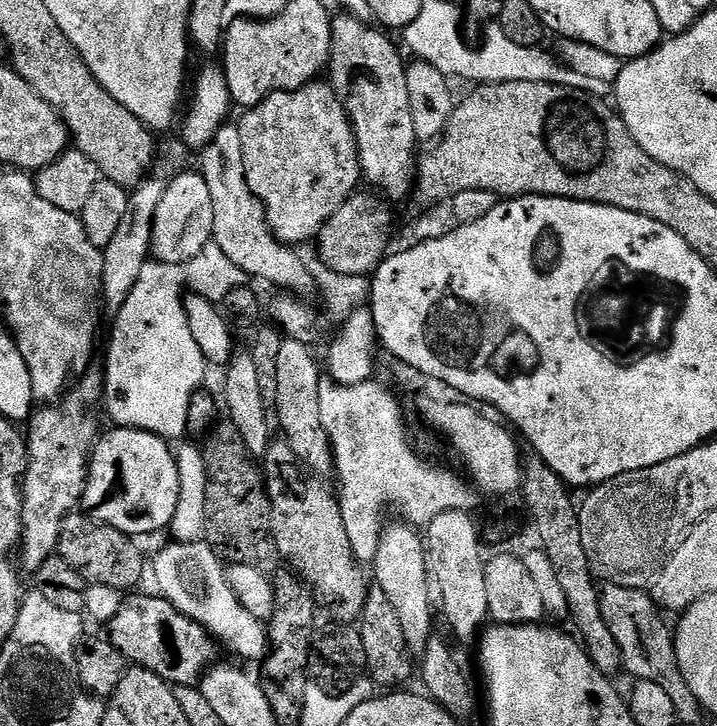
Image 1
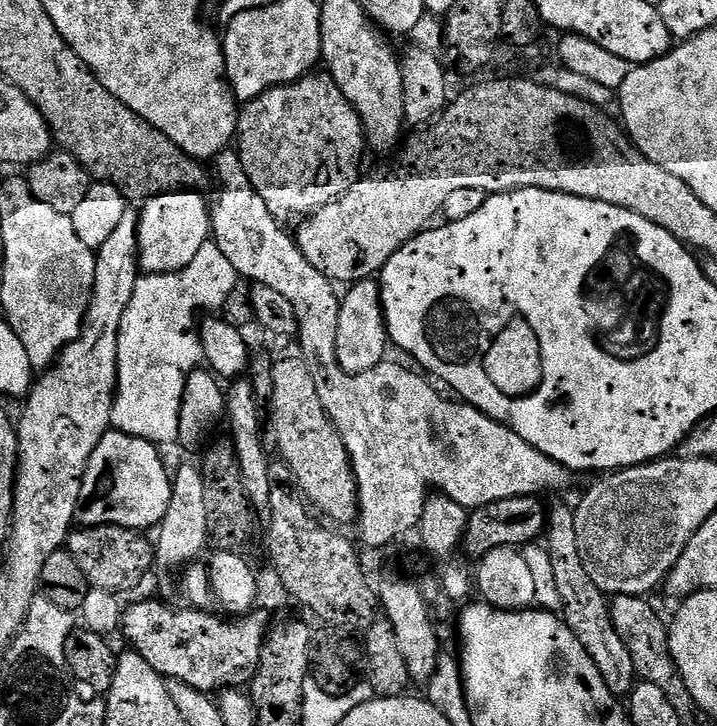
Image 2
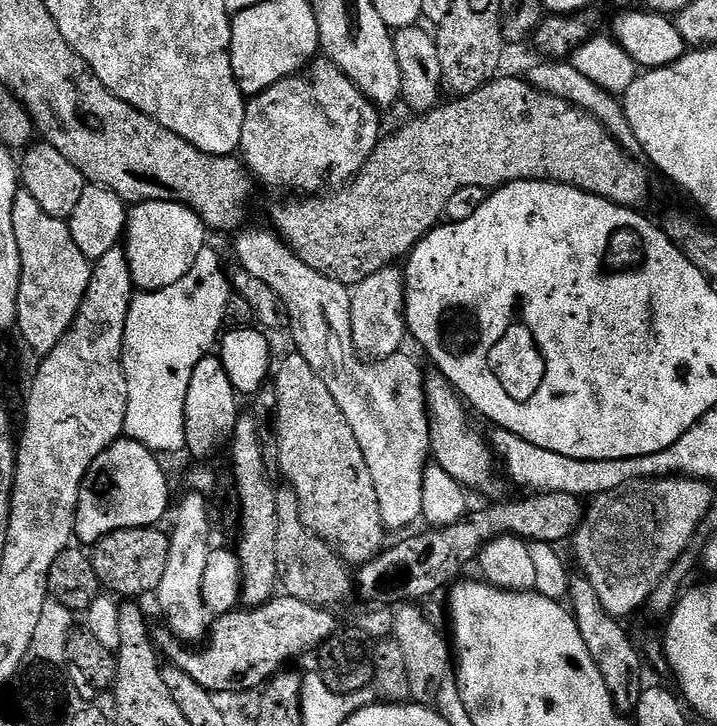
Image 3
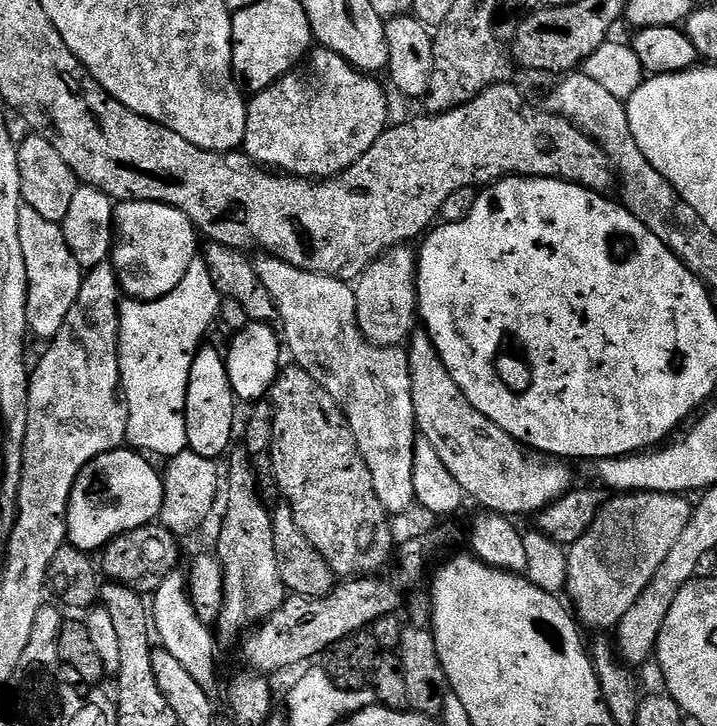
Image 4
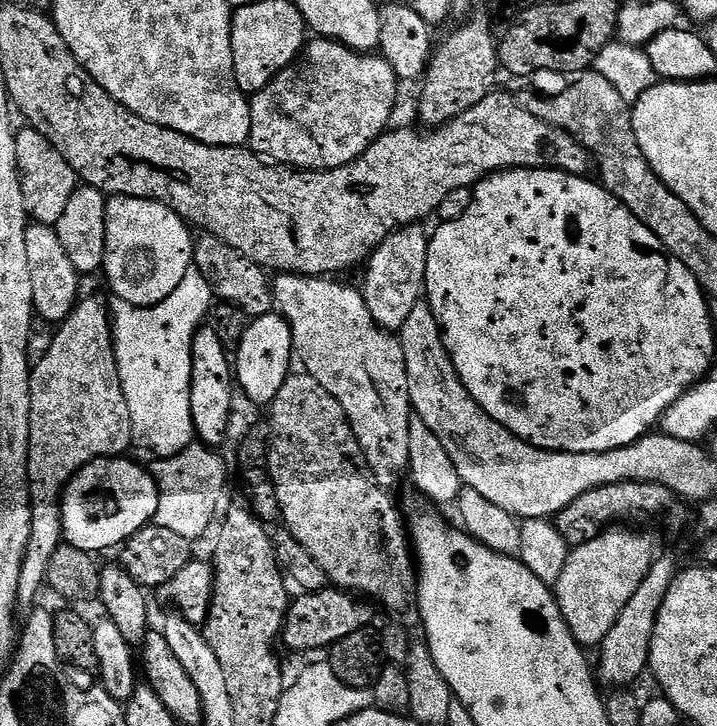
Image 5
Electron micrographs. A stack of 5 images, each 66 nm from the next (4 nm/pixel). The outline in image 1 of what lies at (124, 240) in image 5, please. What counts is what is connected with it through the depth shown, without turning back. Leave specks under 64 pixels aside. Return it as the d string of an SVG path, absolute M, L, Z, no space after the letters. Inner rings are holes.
M185 170L171 181L162 194L162 202L158 202L158 210L154 214L154 230L152 231L151 255L161 260L163 264L185 264L190 262L207 244L213 243L212 231L214 230L214 202L210 202L210 189L206 187L204 177L196 170Z

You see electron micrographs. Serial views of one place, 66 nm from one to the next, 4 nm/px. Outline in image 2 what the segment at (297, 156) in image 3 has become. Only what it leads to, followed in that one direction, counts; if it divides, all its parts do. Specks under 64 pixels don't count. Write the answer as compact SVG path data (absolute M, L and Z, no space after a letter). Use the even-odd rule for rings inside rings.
M309 74L302 77L301 80L294 81L293 84L280 84L277 88L272 88L269 92L264 92L258 98L247 101L239 109L238 151L240 153L240 161L242 162L242 170L246 170L246 178L250 178L254 190L258 190L258 194L262 194L262 202L266 202L270 214L274 214L277 220L281 222L289 222L288 220L292 219L295 221L297 218L313 216L315 212L322 210L322 206L326 206L330 202L337 200L340 196L348 193L362 175L360 159L363 158L364 152L366 153L366 137L360 116L346 98L346 94L342 94L342 90L338 90L338 86L332 81L331 76L327 74L321 74L321 76L316 75Z

